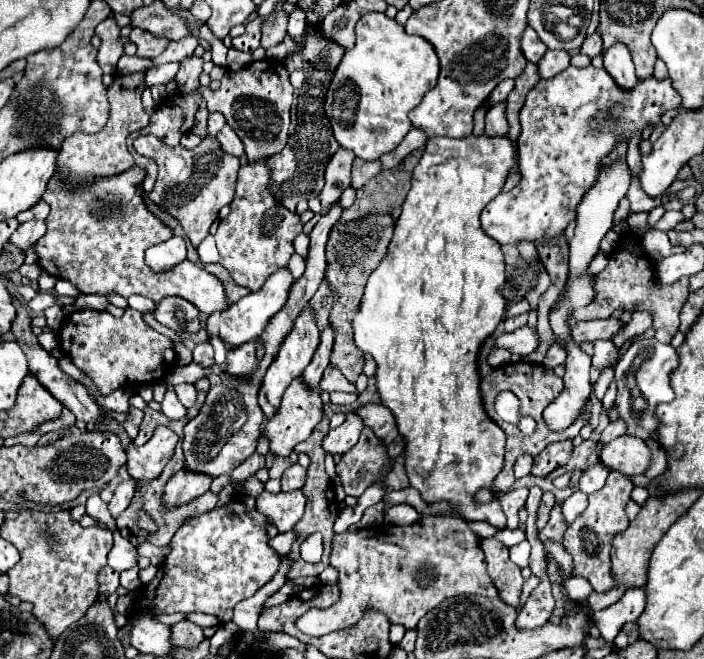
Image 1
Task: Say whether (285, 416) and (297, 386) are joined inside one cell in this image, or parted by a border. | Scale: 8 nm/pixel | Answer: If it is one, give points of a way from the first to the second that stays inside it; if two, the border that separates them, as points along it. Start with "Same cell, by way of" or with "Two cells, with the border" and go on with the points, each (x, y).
Same cell, by way of (287, 401)

